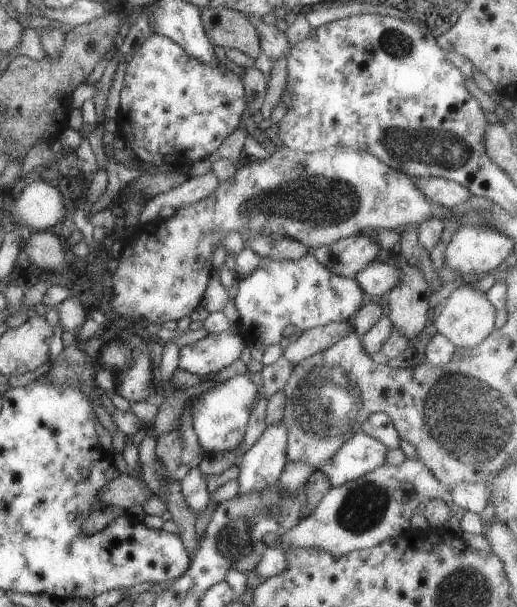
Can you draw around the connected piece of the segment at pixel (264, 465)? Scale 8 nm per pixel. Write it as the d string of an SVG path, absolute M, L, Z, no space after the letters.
M275 423L268 425L263 429L261 437L243 453L239 463L239 475L237 475L237 497L247 495L251 491L263 491L265 487L273 485L278 481L279 475L282 473L284 466L288 463L285 459L285 425L283 423Z

